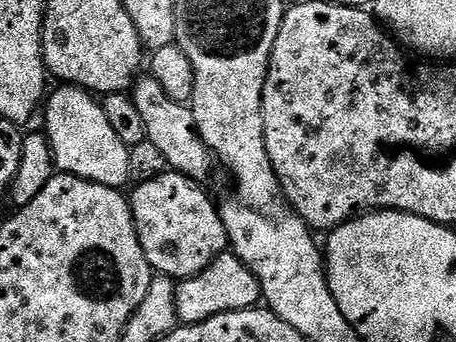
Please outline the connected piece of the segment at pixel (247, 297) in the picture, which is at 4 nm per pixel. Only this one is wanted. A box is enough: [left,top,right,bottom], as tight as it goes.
[176,252,262,326]

